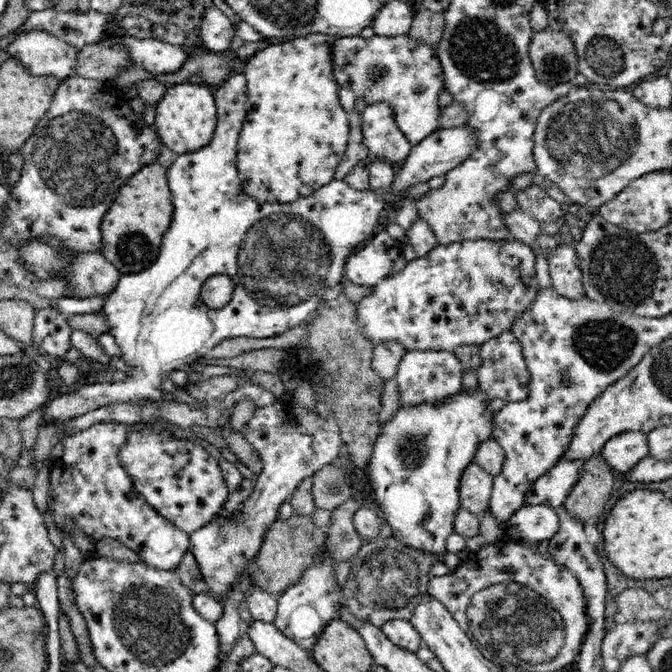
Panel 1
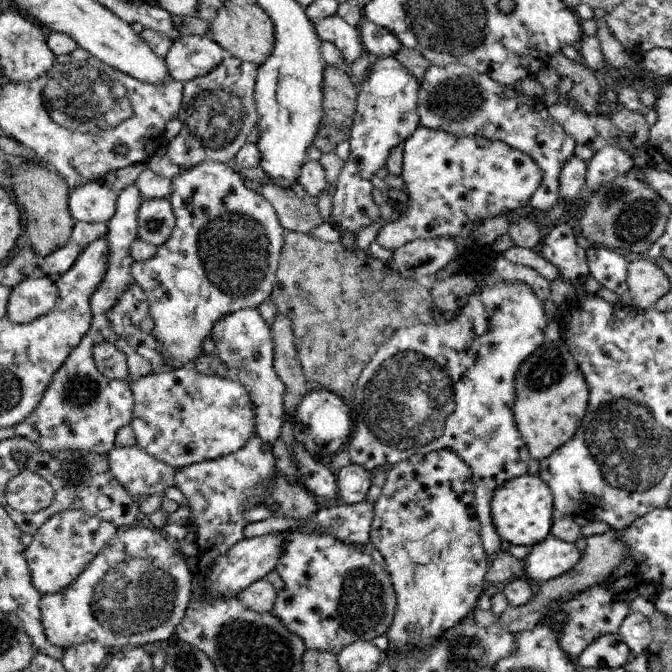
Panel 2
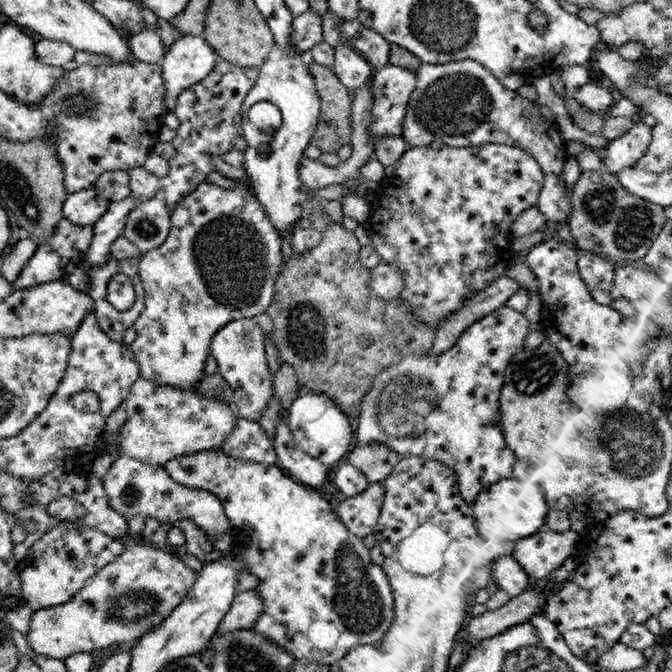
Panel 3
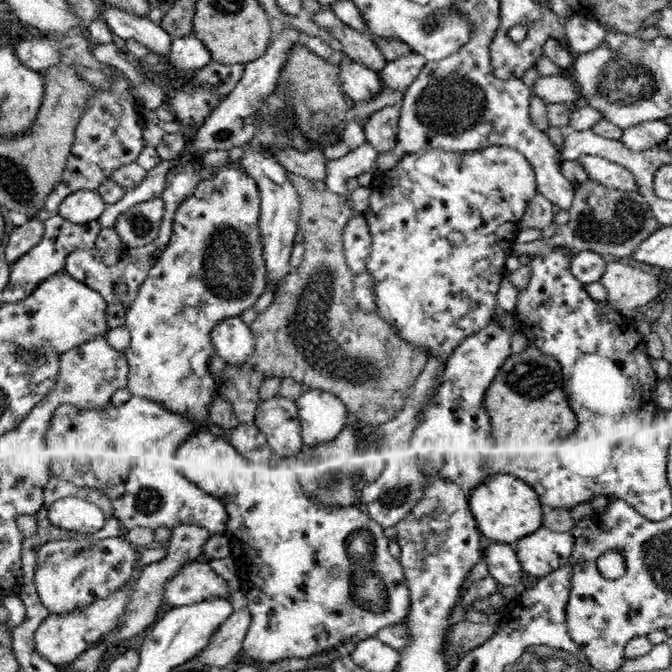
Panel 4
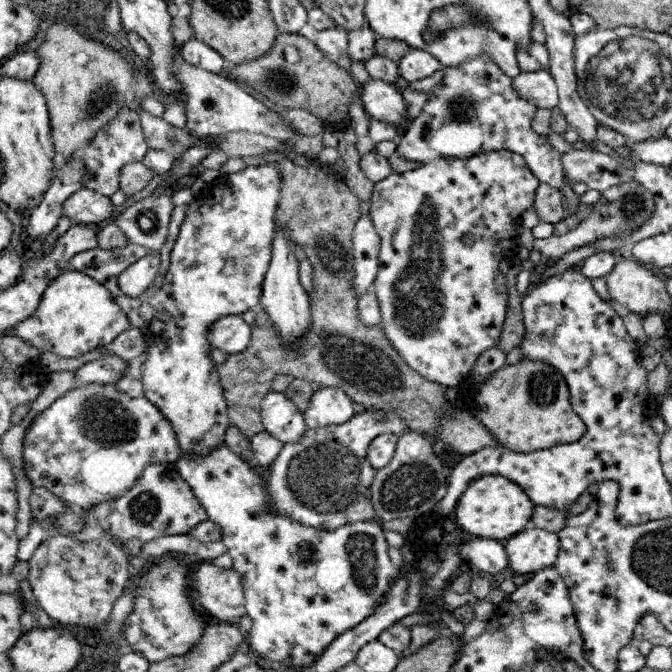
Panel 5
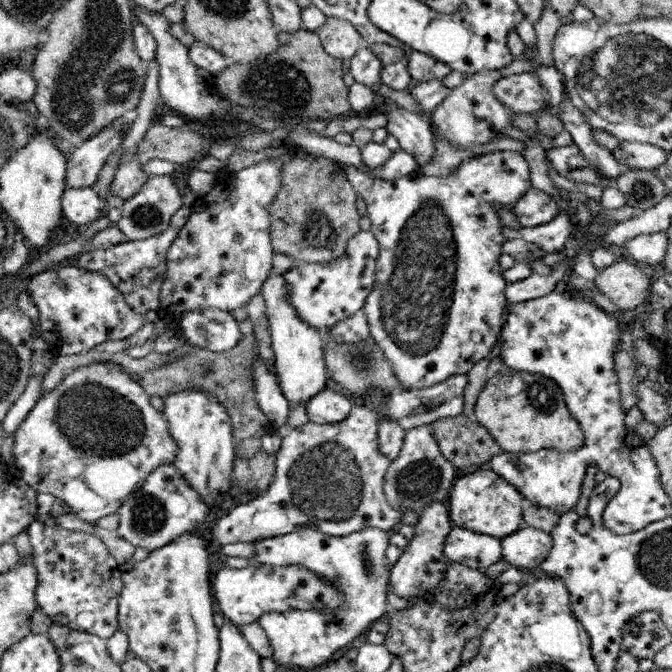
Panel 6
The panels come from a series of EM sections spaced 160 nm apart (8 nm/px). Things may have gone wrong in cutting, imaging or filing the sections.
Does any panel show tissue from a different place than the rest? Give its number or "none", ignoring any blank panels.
none

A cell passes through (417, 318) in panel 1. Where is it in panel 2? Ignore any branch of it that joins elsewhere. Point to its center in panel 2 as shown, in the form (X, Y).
(184, 418)

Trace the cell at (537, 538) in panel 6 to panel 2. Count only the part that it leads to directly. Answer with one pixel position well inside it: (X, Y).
(552, 559)

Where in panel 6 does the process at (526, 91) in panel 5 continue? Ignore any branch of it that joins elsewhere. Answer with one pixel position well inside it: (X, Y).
(521, 93)

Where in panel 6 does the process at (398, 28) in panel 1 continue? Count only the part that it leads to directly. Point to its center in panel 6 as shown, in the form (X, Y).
(374, 660)

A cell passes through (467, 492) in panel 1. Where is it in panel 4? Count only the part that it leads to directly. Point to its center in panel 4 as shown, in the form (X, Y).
(140, 225)

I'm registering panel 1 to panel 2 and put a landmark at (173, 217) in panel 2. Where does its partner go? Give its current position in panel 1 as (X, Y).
(465, 491)

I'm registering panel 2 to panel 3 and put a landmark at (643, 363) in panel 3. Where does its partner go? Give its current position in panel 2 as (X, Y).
(641, 367)

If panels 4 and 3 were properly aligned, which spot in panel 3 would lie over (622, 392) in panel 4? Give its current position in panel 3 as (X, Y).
(629, 388)

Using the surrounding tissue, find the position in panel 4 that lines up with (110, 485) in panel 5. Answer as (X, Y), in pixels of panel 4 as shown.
(115, 485)

